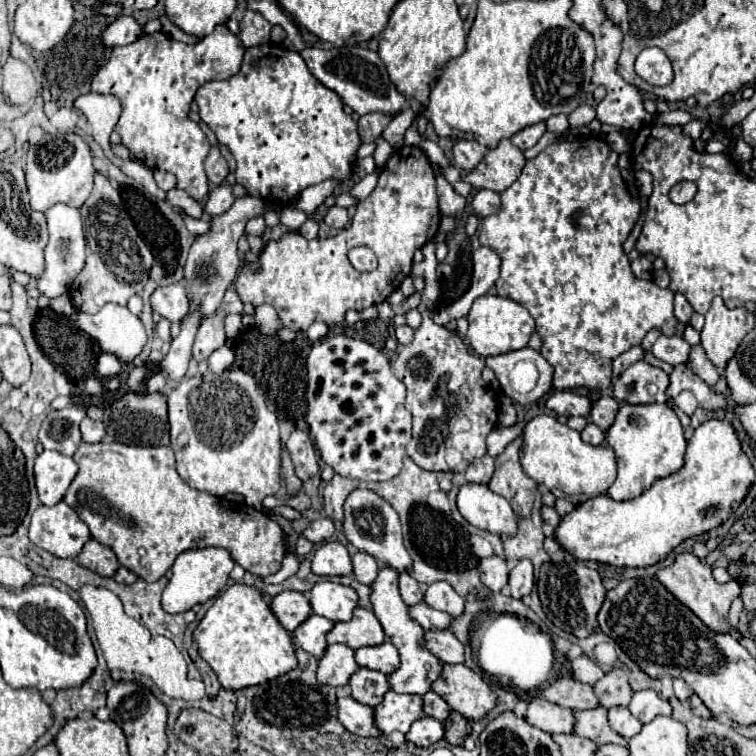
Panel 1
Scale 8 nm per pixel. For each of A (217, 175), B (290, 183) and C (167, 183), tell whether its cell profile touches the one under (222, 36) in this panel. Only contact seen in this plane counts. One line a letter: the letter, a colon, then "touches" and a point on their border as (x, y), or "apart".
A: touches (204, 169)
B: touches (221, 79)
C: touches (168, 171)

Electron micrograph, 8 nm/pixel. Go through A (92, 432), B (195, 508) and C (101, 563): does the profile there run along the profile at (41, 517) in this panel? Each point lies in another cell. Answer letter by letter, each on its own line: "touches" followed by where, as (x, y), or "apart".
A: apart
B: touches (79, 517)
C: touches (82, 547)

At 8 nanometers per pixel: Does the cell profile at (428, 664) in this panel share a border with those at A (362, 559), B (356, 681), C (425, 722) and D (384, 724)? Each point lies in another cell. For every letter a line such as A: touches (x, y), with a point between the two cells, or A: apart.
A: touches (376, 576)
B: touches (388, 682)
C: apart
D: touches (405, 693)

